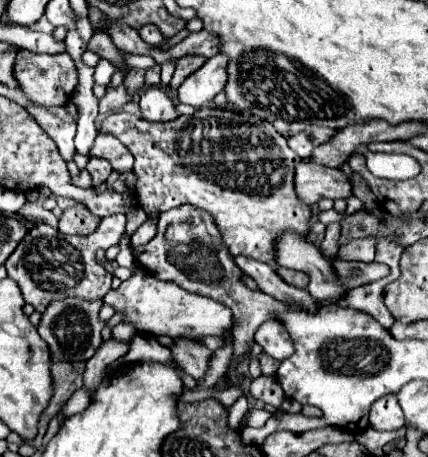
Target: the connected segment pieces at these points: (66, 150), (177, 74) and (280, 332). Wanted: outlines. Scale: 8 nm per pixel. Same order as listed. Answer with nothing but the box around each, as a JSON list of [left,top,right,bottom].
[[26,106,76,162],[170,56,206,90],[254,318,294,360]]

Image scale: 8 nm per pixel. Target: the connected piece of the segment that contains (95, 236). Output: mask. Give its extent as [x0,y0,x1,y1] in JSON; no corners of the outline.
[4,214,126,312]

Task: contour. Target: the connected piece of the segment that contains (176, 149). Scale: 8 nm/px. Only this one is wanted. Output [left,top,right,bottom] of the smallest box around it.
[102,108,310,264]

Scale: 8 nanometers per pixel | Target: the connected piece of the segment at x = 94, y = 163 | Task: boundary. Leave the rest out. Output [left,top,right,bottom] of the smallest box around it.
[86,158,112,186]

